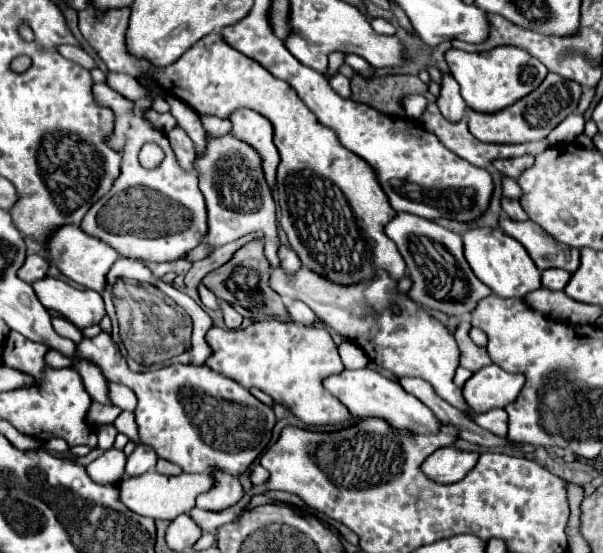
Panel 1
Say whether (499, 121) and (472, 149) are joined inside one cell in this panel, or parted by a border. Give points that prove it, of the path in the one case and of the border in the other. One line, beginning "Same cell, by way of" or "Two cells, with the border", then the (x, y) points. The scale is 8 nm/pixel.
Two cells, with the border (466, 118), (470, 132), (478, 140), (481, 140), (485, 143), (514, 145), (532, 143), (547, 139)

